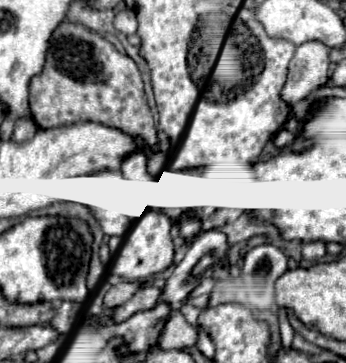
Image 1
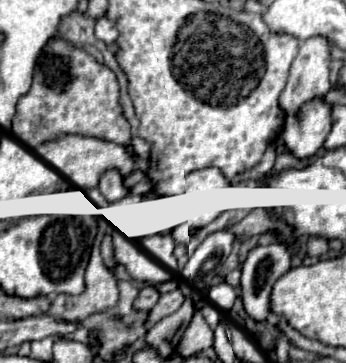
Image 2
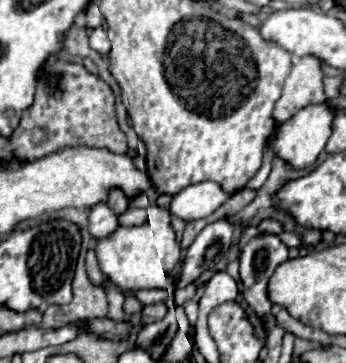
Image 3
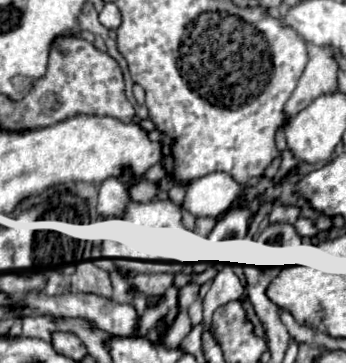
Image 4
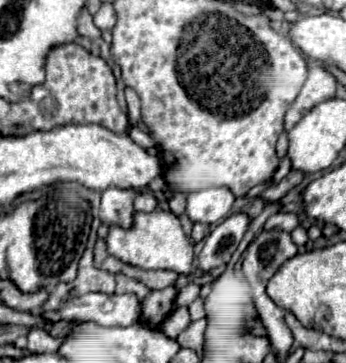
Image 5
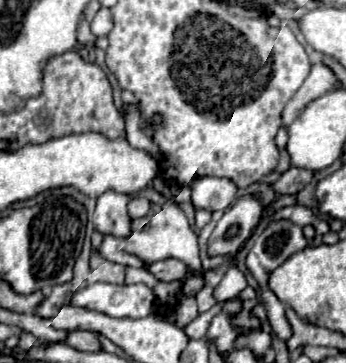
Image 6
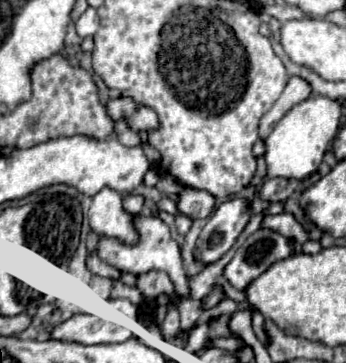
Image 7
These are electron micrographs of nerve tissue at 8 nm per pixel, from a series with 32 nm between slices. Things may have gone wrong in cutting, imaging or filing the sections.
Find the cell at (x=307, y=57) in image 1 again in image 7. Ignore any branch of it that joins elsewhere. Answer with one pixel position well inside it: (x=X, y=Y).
(x=298, y=89)

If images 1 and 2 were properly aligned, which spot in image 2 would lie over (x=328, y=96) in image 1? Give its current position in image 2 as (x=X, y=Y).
(x=327, y=102)

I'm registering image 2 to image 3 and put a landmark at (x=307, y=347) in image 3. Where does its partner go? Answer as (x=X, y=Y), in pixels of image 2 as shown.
(x=304, y=360)

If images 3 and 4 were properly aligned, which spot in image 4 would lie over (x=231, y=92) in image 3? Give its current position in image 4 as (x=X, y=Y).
(x=246, y=85)

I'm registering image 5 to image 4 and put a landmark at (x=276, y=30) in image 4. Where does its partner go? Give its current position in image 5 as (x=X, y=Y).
(x=274, y=42)

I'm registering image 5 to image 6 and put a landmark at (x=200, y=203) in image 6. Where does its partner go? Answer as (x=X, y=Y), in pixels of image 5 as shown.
(x=196, y=215)

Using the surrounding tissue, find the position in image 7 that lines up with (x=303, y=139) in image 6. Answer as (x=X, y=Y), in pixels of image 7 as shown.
(x=283, y=148)

